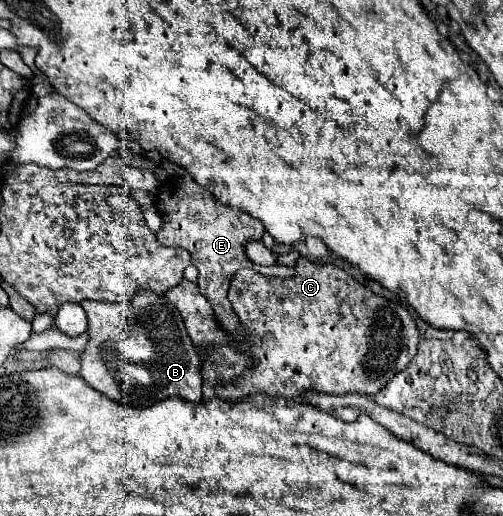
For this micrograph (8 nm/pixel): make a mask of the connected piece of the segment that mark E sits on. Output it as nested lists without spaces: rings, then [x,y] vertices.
[[[189,173],[169,177],[161,185],[155,205],[163,219],[161,229],[155,233],[157,241],[163,243],[165,247],[183,247],[191,253],[193,265],[199,269],[197,285],[201,289],[201,295],[205,295],[205,299],[211,303],[215,317],[225,331],[235,335],[241,331],[239,319],[235,317],[227,299],[229,281],[235,275],[235,271],[239,271],[241,267],[255,267],[263,275],[275,275],[281,279],[293,275],[293,267],[283,267],[283,265],[263,267],[263,265],[251,263],[245,255],[245,245],[249,241],[262,238],[265,229],[261,221],[249,217],[243,211],[221,205],[219,201],[211,197],[211,193],[207,193],[207,189],[197,185]]]

